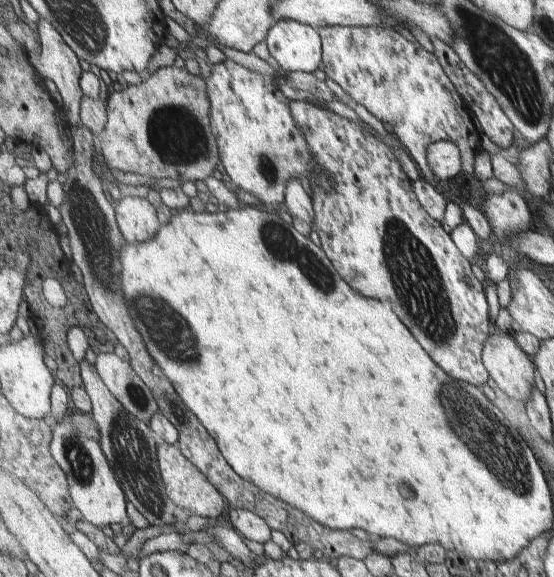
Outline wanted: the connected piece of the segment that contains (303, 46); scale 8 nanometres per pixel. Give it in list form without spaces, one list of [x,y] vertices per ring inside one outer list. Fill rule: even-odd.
[[[282,19],[267,33],[266,42],[271,60],[286,72],[312,73],[323,65],[322,35],[308,23]]]

